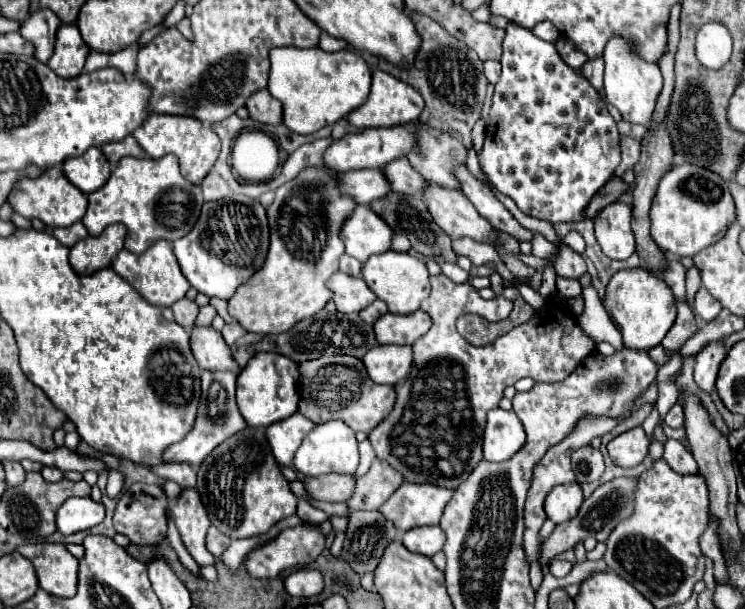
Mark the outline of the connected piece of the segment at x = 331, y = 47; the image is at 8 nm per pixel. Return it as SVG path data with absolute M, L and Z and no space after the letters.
M321 32L321 36L319 36L319 48L323 48L325 52L337 52L337 50L343 50L345 46L347 46L345 40L329 36L327 32Z

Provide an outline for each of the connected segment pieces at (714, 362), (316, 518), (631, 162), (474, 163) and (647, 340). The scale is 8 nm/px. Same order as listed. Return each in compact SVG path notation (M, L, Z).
M711 342L711 346L703 346L703 350L695 358L695 382L699 388L711 392L715 386L717 370L727 356L727 348L723 342Z
M299 499L297 503L296 515L302 520L321 523L328 520L328 516L320 509L314 508L304 499Z
M621 136L621 164L615 168L615 176L623 176L627 170L631 170L639 160L639 142L631 136Z
M470 148L467 157L467 168L468 170L479 180L481 180L489 189L491 189L491 184L484 178L483 172L481 171L479 161L474 148Z
M631 268L613 274L613 278L607 284L603 306L609 318L619 328L623 336L623 346L631 350L651 350L653 346L661 344L677 316L671 288L645 268Z

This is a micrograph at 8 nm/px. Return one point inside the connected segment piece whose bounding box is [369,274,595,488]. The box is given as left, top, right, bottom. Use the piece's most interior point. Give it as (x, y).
(434, 435)

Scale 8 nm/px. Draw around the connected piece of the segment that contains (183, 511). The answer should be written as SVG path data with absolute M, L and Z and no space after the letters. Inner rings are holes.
M183 488L177 504L171 508L173 520L179 528L181 540L193 560L199 566L215 564L215 558L205 548L205 534L209 530L209 516L205 512L205 506L199 498L199 492L195 488Z

